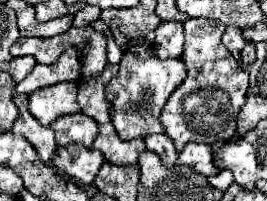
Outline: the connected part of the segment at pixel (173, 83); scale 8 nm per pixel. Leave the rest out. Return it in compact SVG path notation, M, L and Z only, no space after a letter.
M135 45L135 49L123 53L119 67L119 73L109 81L109 85L113 85L113 107L109 113L119 137L131 141L133 137L145 137L149 133L163 133L159 115L169 95L183 83L187 75L185 63L181 59L159 59L153 45Z

